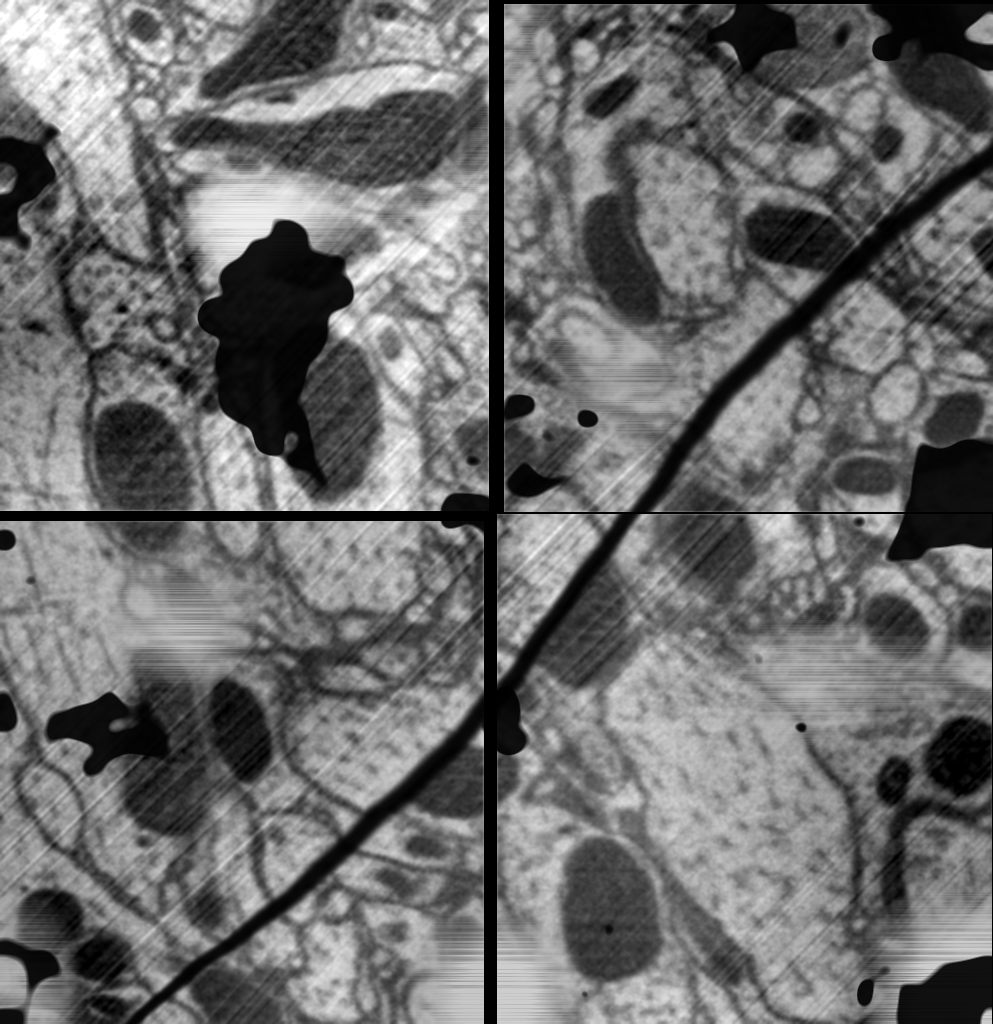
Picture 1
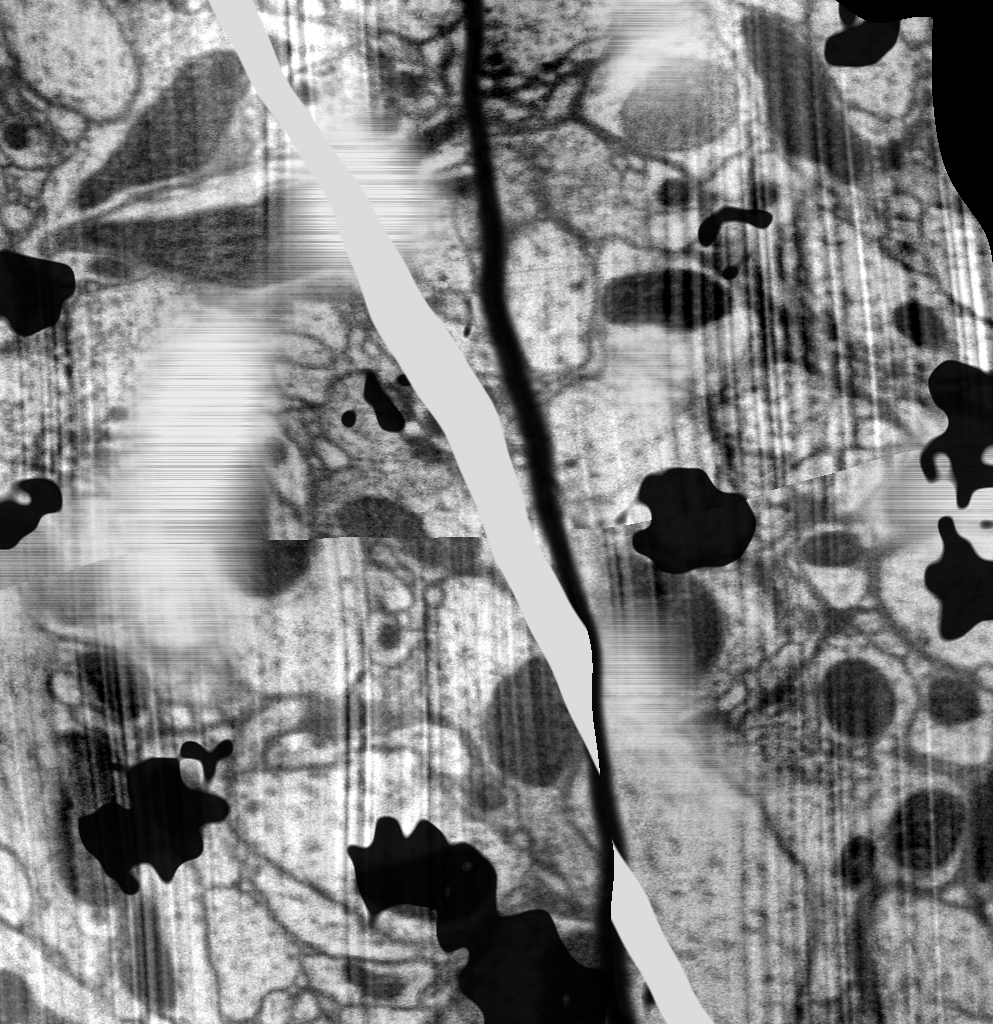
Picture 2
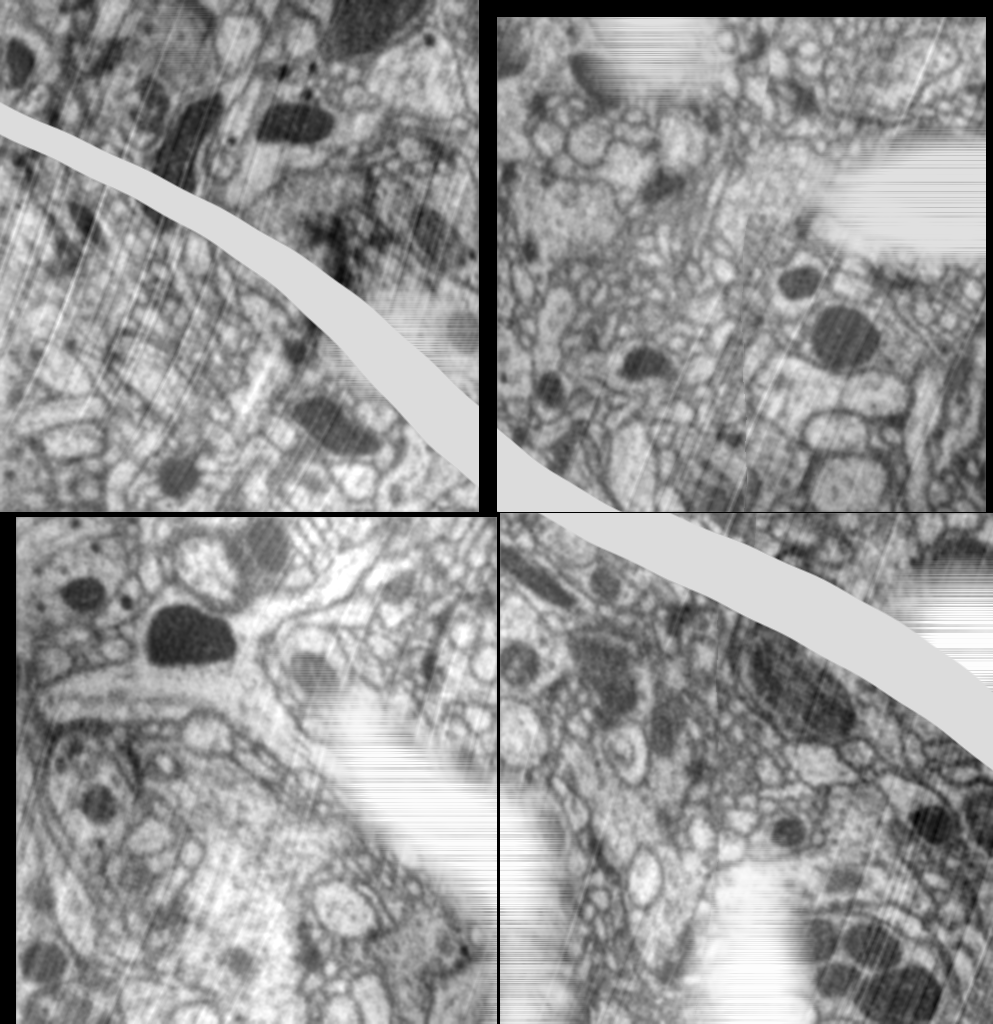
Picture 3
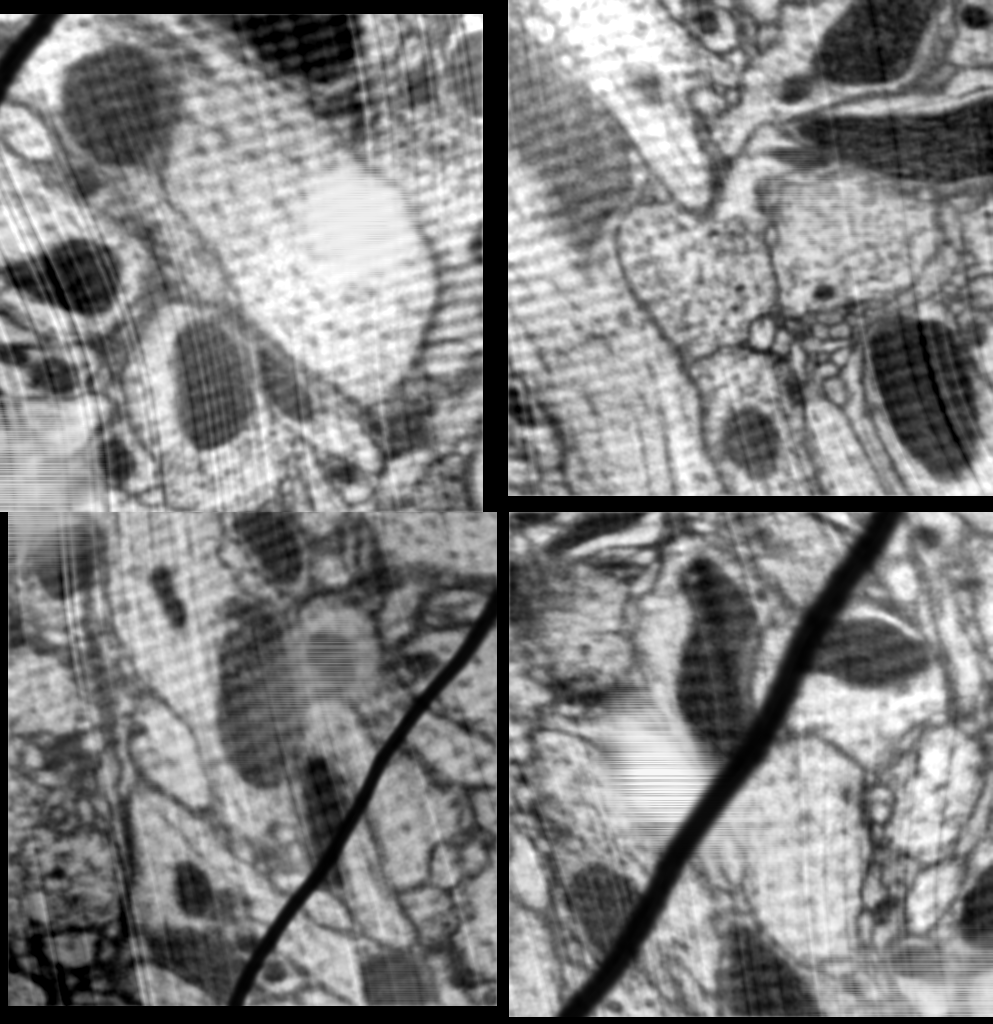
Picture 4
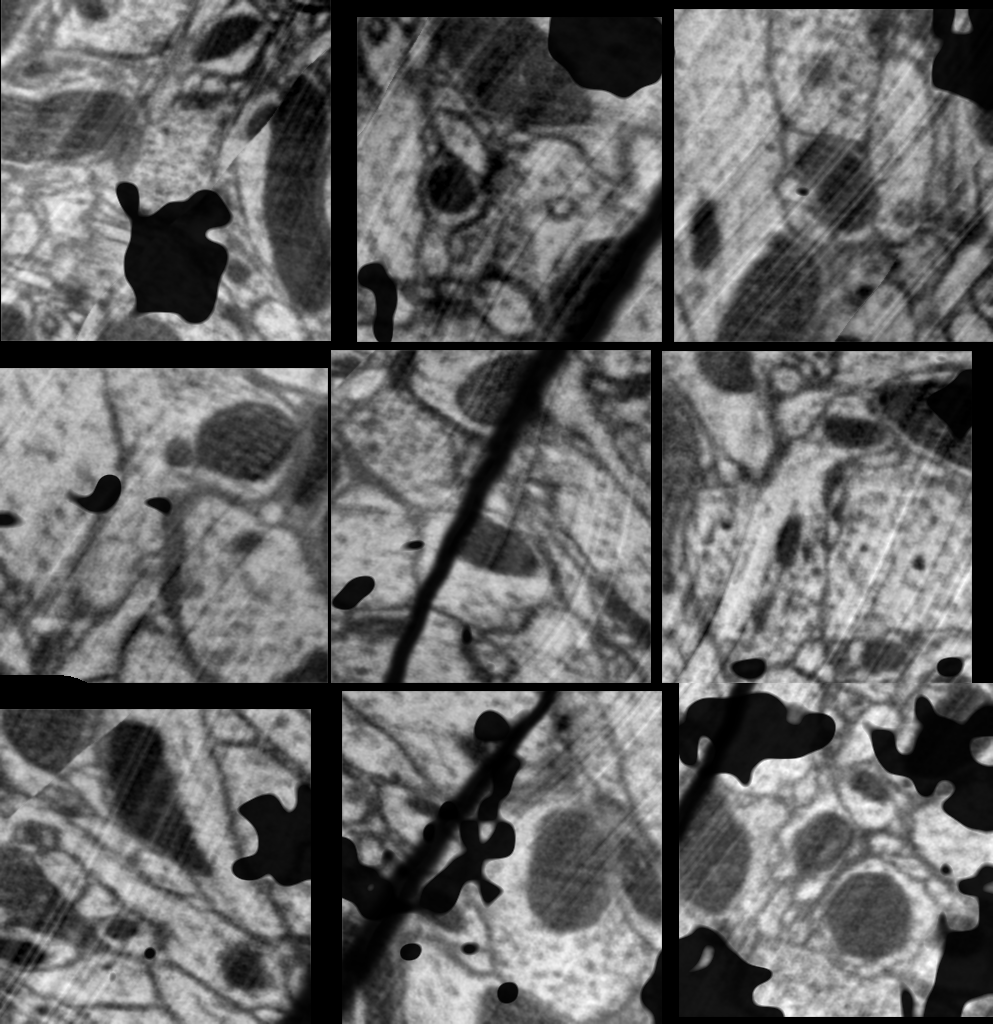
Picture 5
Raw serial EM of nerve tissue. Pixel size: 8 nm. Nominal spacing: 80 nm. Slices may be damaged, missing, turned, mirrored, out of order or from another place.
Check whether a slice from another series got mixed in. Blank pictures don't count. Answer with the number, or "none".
3

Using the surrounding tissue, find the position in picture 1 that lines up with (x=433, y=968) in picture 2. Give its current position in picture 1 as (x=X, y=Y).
(x=458, y=874)

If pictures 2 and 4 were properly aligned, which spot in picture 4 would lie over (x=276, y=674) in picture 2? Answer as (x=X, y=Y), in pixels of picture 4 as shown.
(x=418, y=531)

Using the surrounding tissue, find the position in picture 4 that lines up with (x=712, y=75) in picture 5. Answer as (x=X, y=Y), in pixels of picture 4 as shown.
(x=647, y=465)

